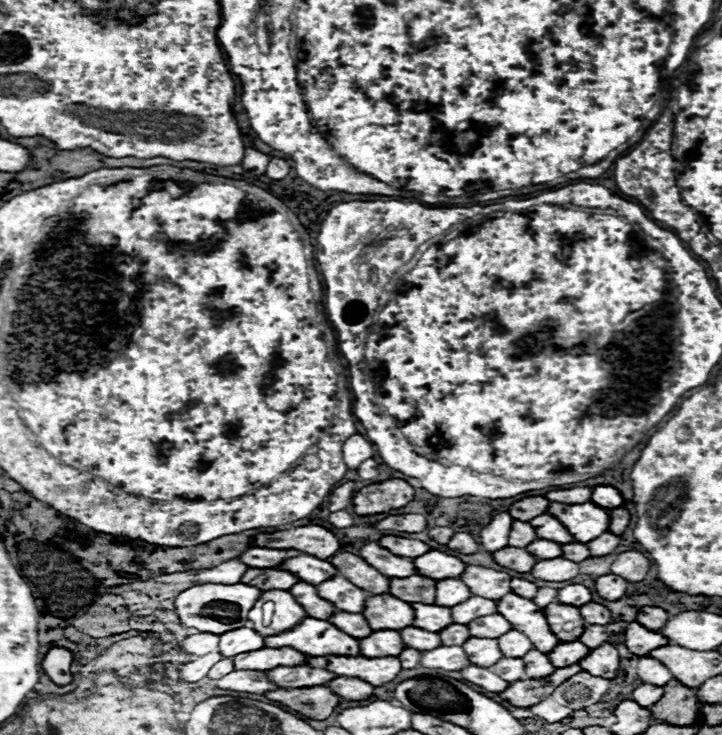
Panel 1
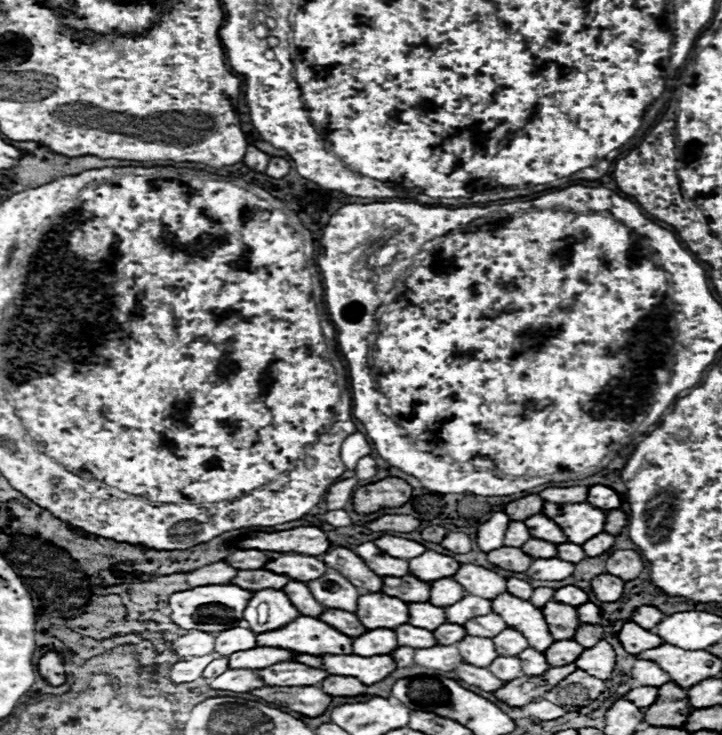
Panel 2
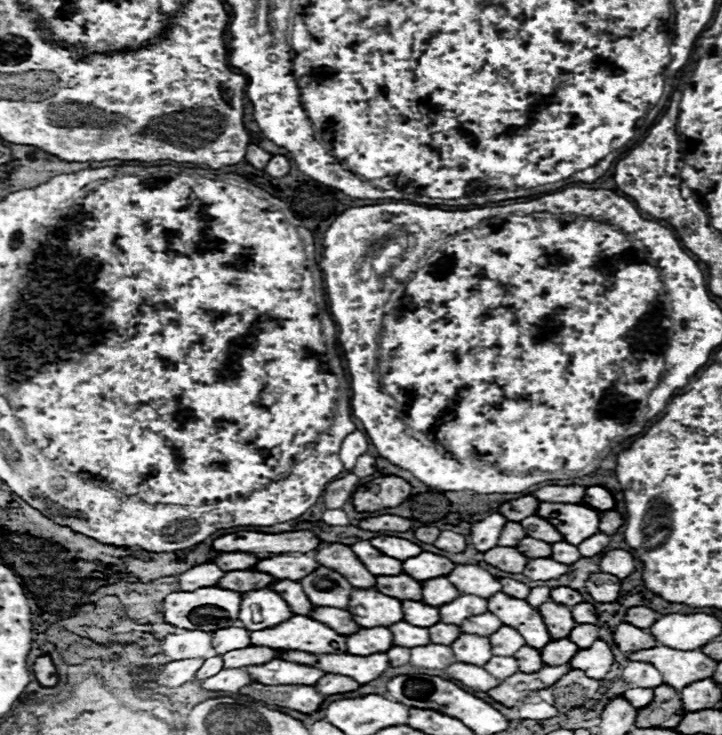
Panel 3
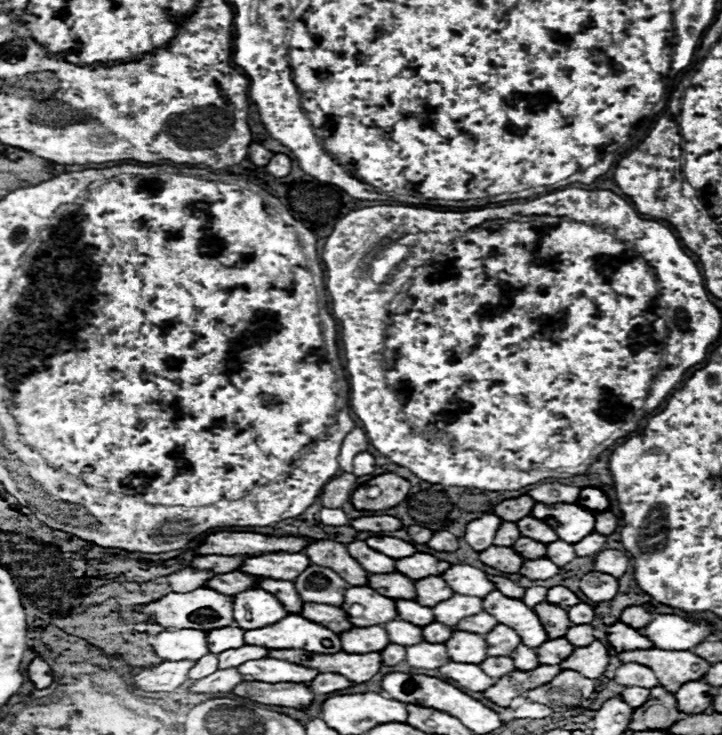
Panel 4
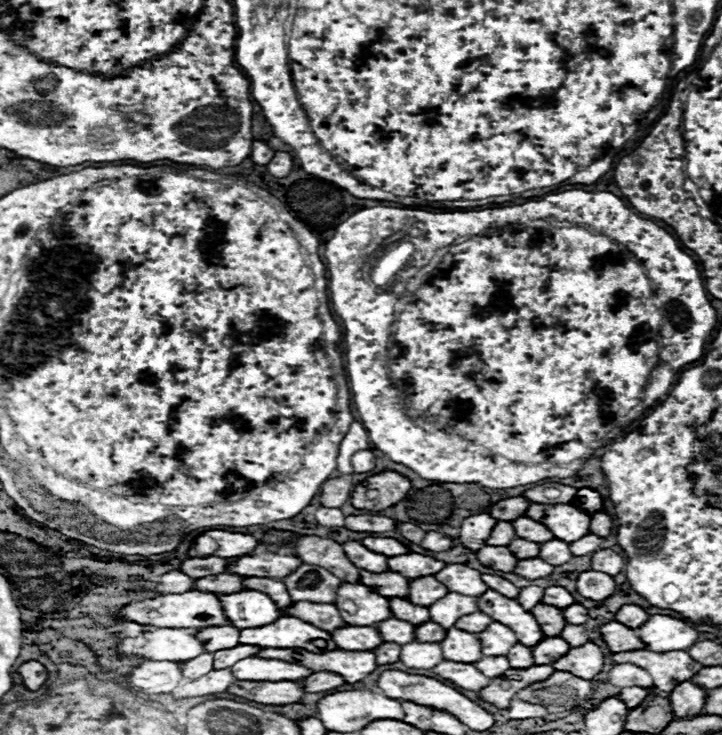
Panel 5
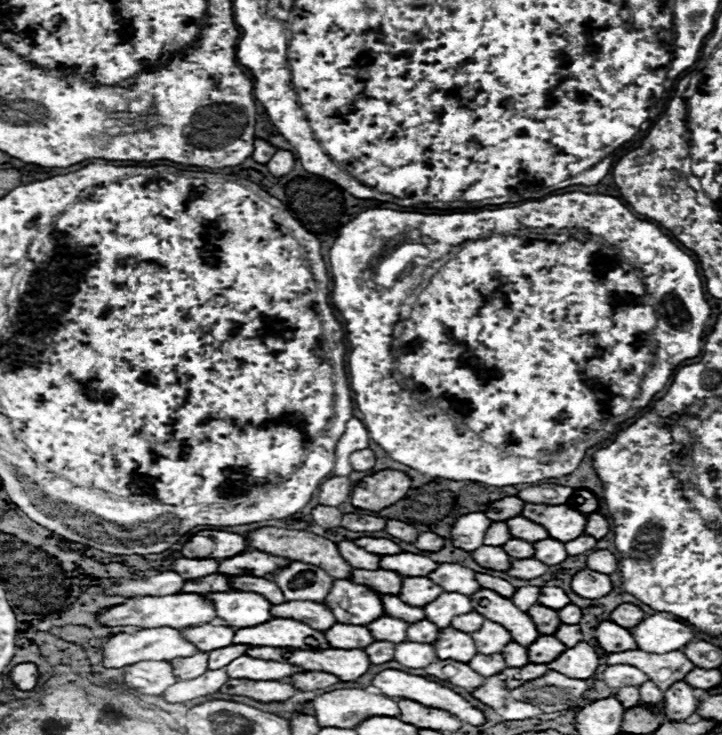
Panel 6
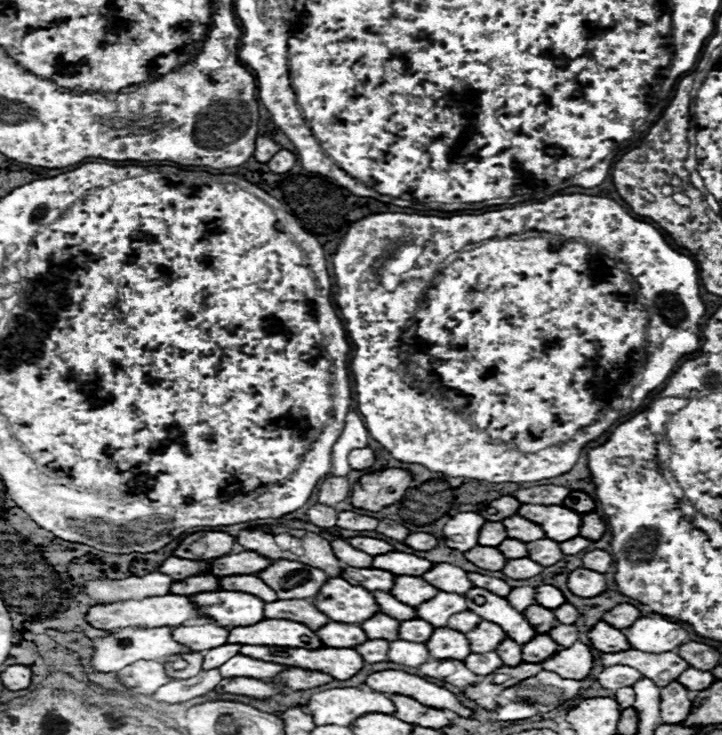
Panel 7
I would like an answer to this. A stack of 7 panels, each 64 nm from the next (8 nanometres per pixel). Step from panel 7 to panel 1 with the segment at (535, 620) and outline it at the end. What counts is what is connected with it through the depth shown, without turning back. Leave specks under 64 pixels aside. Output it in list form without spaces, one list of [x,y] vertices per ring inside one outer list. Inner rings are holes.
[[[548,604],[548,608],[544,608],[544,614],[552,632],[562,642],[578,640],[584,634],[586,622],[580,614],[580,608],[572,608],[568,604]]]

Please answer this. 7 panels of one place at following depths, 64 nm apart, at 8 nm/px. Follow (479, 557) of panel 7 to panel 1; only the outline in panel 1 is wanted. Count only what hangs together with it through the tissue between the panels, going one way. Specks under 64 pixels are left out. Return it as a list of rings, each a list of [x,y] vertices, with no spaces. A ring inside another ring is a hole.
[[[502,548],[502,550],[496,550],[492,554],[492,558],[500,564],[500,566],[506,566],[510,570],[516,570],[516,572],[530,572],[534,568],[534,564],[538,562],[536,556],[532,556],[526,548]]]

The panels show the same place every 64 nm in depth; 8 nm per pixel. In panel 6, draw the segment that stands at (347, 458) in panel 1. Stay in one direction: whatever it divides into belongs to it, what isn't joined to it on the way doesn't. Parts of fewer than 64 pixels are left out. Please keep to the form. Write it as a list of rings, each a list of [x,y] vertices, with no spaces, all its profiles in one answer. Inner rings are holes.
[[[352,418],[348,424],[346,424],[346,432],[344,436],[340,438],[340,442],[336,444],[336,468],[334,468],[334,476],[350,476],[352,474],[352,466],[350,466],[350,454],[356,452],[356,450],[364,450],[368,448],[368,432],[362,424],[362,420],[358,418]]]

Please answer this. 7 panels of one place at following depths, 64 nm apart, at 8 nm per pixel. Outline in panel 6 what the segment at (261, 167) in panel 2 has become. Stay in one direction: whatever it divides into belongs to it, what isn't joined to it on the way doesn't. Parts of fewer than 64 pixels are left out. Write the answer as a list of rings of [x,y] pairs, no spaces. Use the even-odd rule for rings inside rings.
[[[256,138],[256,140],[254,140],[252,158],[254,158],[258,164],[268,164],[268,160],[274,156],[274,152],[276,152],[276,148],[274,148],[270,142],[266,142],[266,140],[262,140],[262,138]]]

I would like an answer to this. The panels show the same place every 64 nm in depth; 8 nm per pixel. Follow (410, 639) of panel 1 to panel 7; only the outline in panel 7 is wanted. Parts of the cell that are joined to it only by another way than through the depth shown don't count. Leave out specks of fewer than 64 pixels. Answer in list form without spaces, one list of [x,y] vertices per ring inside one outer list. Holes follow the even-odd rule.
[[[376,614],[370,620],[366,620],[360,628],[364,628],[364,632],[368,632],[368,638],[384,638],[384,640],[398,640],[398,628],[400,628],[400,620],[394,620],[386,614]]]

